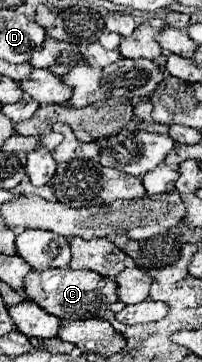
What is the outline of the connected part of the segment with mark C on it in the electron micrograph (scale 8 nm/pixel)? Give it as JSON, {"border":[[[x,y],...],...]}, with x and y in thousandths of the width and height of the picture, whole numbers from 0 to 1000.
{"border":[[[248,740],[218,751],[158,751],[129,762],[119,807],[139,823],[178,829],[218,856],[317,884],[426,884],[475,878],[525,862],[525,851],[584,834],[584,785],[564,768],[505,762],[455,746],[356,746],[356,740]]]}

